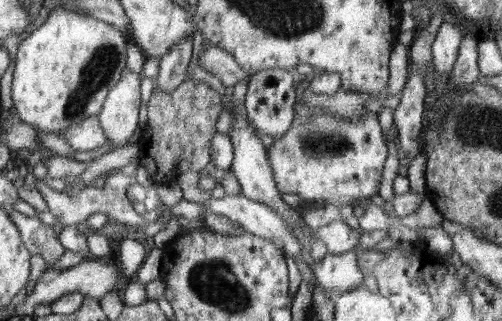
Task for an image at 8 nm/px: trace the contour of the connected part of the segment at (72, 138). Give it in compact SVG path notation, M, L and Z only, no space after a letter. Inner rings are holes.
M89 116L87 120L83 120L79 126L71 126L67 128L63 134L63 140L69 148L73 148L75 152L85 152L85 150L95 150L101 148L107 140L103 136L103 130L99 126L97 116Z

